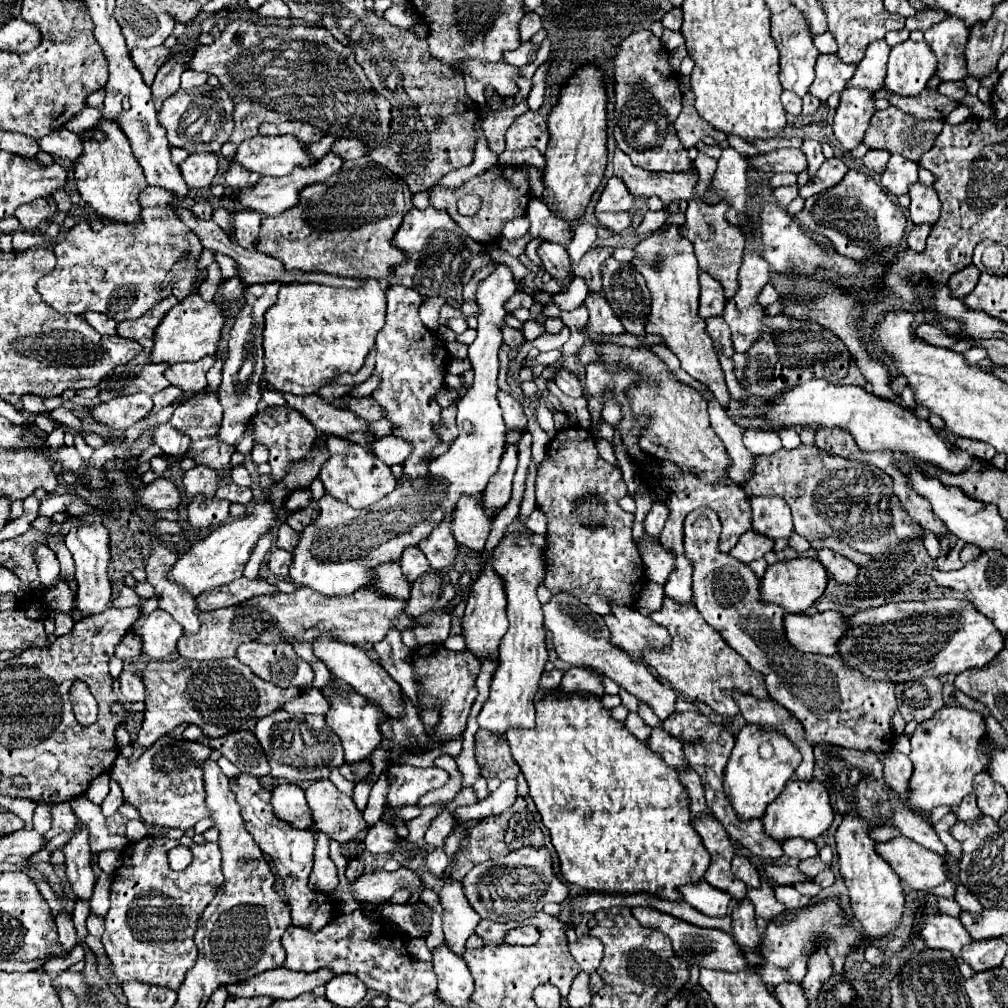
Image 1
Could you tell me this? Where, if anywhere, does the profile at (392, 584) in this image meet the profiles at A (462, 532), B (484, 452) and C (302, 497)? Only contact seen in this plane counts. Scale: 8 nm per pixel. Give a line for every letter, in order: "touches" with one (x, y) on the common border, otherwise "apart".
A: apart
B: touches (379, 566)
C: apart

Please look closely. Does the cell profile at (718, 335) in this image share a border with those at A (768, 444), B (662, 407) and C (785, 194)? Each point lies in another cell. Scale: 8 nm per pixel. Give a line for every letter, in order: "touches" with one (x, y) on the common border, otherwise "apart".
A: apart
B: apart
C: apart

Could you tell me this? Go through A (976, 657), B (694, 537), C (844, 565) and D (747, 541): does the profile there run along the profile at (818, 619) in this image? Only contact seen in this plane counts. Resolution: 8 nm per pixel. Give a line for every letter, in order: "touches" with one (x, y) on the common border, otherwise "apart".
A: touches (843, 636)
B: touches (799, 649)
C: apart
D: apart

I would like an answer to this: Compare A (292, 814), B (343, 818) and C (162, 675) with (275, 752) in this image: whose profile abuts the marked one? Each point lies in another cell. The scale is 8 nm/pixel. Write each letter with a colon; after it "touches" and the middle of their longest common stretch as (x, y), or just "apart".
A: touches (289, 782)
B: touches (319, 779)
C: touches (265, 715)

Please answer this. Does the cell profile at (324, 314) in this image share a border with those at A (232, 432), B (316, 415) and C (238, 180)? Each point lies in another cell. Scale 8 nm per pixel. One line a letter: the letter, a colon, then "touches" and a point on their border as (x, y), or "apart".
A: touches (263, 330)
B: touches (299, 395)
C: apart

